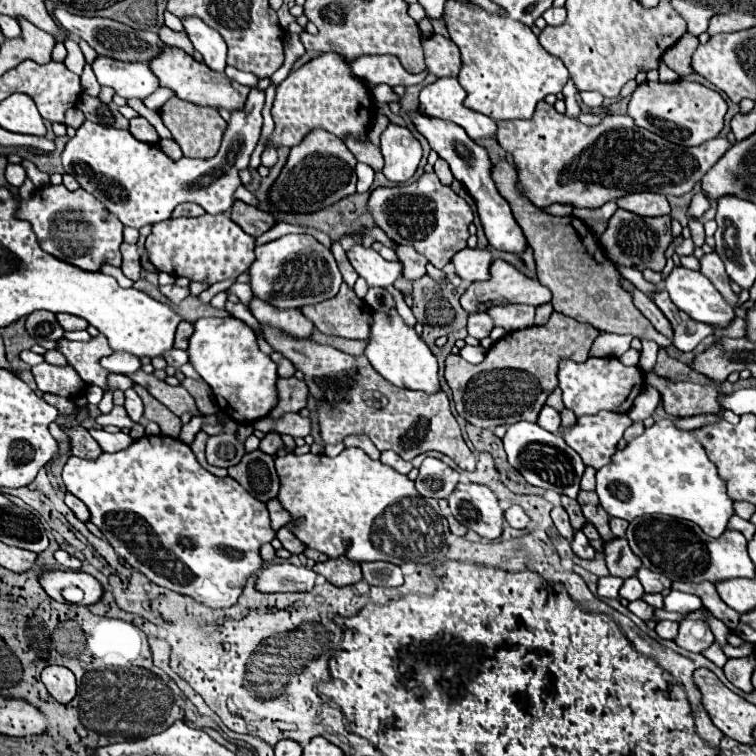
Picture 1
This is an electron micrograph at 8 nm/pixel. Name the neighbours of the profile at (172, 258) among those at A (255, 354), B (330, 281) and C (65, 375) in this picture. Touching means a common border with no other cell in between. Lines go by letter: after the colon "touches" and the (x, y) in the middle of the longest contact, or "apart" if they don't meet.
A: apart
B: touches (254, 258)
C: apart

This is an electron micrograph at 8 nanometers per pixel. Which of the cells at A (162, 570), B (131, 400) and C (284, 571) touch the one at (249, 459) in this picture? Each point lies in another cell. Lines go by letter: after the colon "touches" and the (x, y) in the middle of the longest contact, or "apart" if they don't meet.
A: touches (245, 489)
B: apart
C: apart

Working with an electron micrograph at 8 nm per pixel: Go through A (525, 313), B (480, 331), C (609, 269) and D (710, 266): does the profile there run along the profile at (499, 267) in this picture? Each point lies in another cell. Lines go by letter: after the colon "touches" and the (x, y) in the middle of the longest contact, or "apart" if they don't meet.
A: touches (511, 303)
B: touches (476, 311)
C: touches (545, 287)
D: apart

